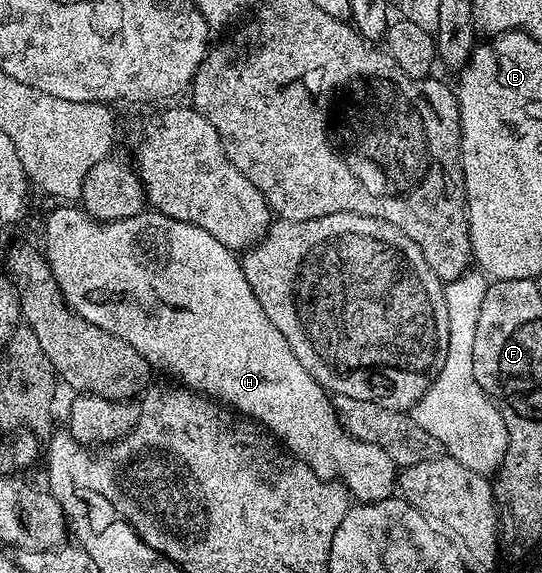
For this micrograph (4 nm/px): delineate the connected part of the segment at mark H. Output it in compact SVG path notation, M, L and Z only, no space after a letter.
M55 207L59 208L53 209L47 216L45 255L53 270L53 278L61 290L63 300L71 307L71 311L77 313L81 318L85 318L85 322L93 322L93 326L101 326L101 330L109 330L109 334L117 334L117 338L129 342L129 346L133 346L156 373L164 372L165 375L172 376L175 379L172 381L178 382L182 387L209 396L212 400L220 401L224 405L230 406L240 416L254 420L256 424L262 426L276 440L280 441L292 456L304 460L322 480L336 479L339 483L344 484L348 493L356 501L365 504L377 503L378 500L389 499L393 496L397 488L397 467L393 458L381 446L356 440L343 428L339 422L339 416L335 412L332 397L312 378L309 370L305 370L305 366L301 366L301 362L297 362L297 354L293 354L293 350L289 346L289 342L285 342L281 330L277 330L277 326L273 326L273 322L269 322L269 314L265 314L265 310L261 310L261 302L257 302L257 294L253 294L253 290L249 286L249 278L245 278L243 273L240 257L232 249L221 246L221 242L217 242L217 238L213 238L213 234L209 234L209 230L201 230L201 226L193 226L189 222L169 218L154 210L144 210L124 220L109 220L100 223L92 216L87 215L82 207Z

